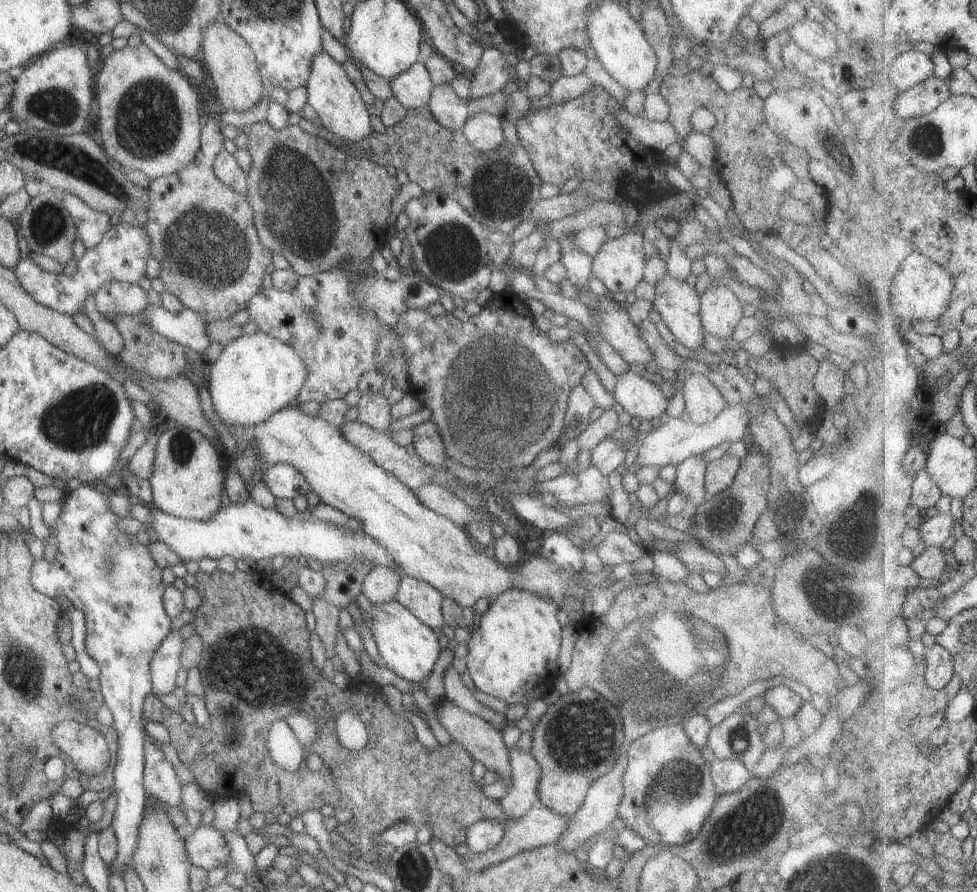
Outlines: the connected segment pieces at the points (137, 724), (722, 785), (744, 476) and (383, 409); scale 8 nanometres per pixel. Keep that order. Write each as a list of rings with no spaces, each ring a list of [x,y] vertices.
[[[81,484],[78,488],[63,496],[61,512],[51,528],[56,545],[55,560],[34,560],[28,574],[30,585],[41,594],[52,599],[67,598],[73,609],[78,608],[84,614],[85,652],[97,663],[100,693],[103,704],[112,716],[111,728],[117,735],[116,762],[113,767],[113,792],[116,803],[111,817],[110,827],[116,840],[116,855],[109,865],[109,872],[119,875],[131,867],[130,858],[136,845],[136,836],[141,817],[144,814],[147,794],[142,785],[144,767],[144,720],[142,704],[151,693],[151,681],[148,664],[154,650],[170,631],[171,619],[165,614],[162,605],[162,592],[165,585],[161,582],[161,570],[153,560],[149,550],[140,544],[135,535],[125,533],[117,527],[118,517],[109,509],[109,490],[100,489],[92,484]]]
[[[714,759],[709,763],[708,770],[718,795],[737,790],[749,778],[750,772],[740,762],[729,759]]]
[[[755,448],[747,449],[731,484],[706,498],[701,504],[689,510],[691,524],[685,531],[699,546],[720,555],[732,555],[737,547],[753,541],[752,528],[759,515],[766,510],[767,490],[771,488],[768,478],[767,456]]]
[[[380,392],[361,394],[356,404],[356,421],[376,431],[390,428],[390,405]]]

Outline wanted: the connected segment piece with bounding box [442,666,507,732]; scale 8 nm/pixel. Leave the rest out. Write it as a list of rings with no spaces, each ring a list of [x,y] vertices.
[[[453,666],[444,670],[442,674],[442,685],[446,700],[453,703],[457,708],[477,715],[499,732],[506,727],[505,722],[507,720],[504,715],[493,712],[493,710],[483,706],[473,697],[470,690],[461,682],[460,674]]]

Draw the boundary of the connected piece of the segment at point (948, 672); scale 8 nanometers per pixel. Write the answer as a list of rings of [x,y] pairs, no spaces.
[[[939,641],[923,650],[928,667],[928,683],[933,690],[943,690],[955,676],[956,660],[948,647]]]

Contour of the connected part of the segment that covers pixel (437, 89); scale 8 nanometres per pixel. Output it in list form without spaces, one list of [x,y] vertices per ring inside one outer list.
[[[450,83],[434,86],[426,107],[432,117],[450,131],[459,131],[469,116],[468,101],[457,97]]]

